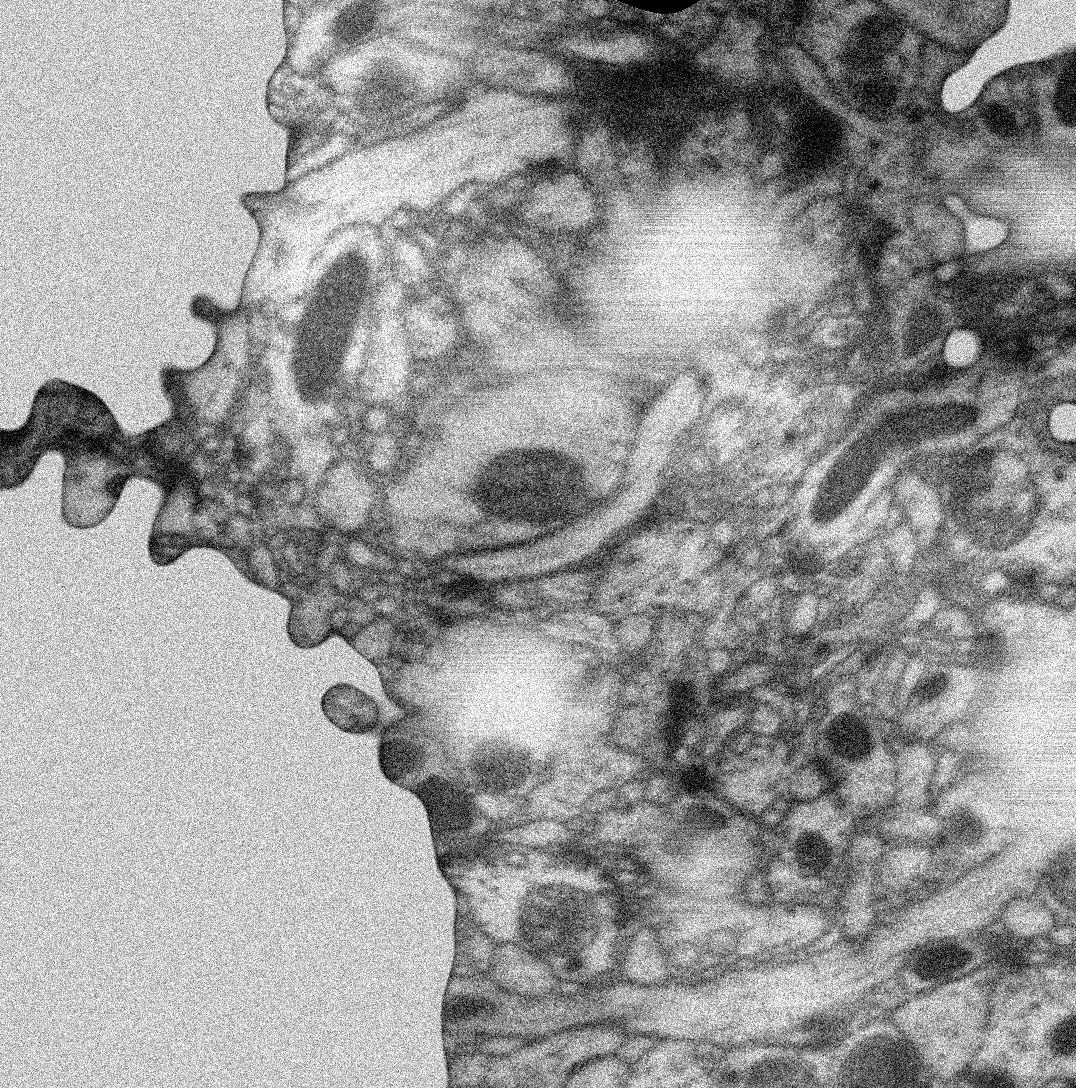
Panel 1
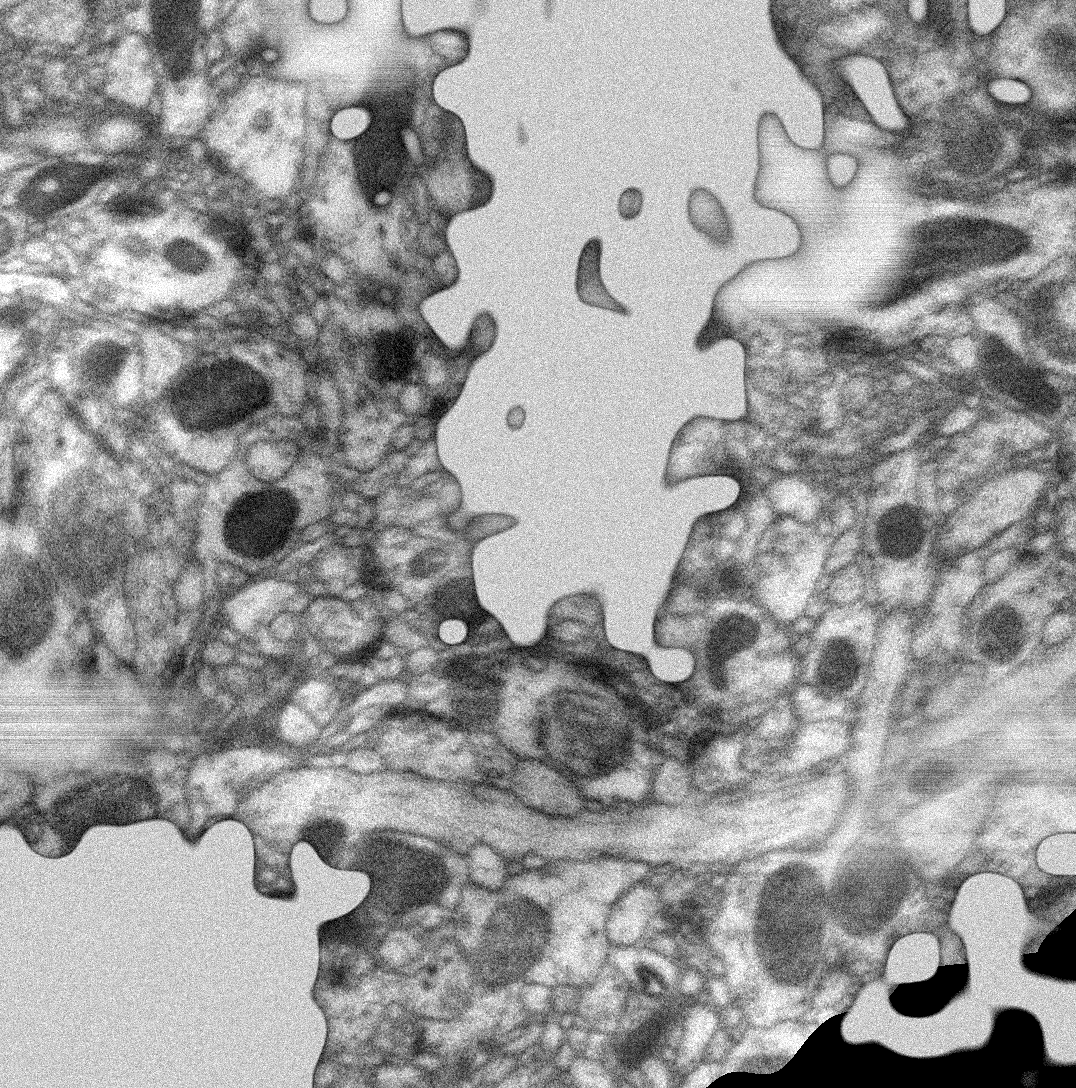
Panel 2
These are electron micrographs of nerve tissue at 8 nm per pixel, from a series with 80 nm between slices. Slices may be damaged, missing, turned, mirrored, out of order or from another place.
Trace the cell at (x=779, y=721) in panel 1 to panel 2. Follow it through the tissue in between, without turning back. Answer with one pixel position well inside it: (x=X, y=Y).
(x=790, y=496)

